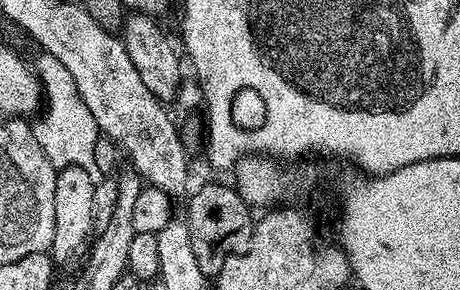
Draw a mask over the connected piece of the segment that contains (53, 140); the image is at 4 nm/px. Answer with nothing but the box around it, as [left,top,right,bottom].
[33,52,104,183]

